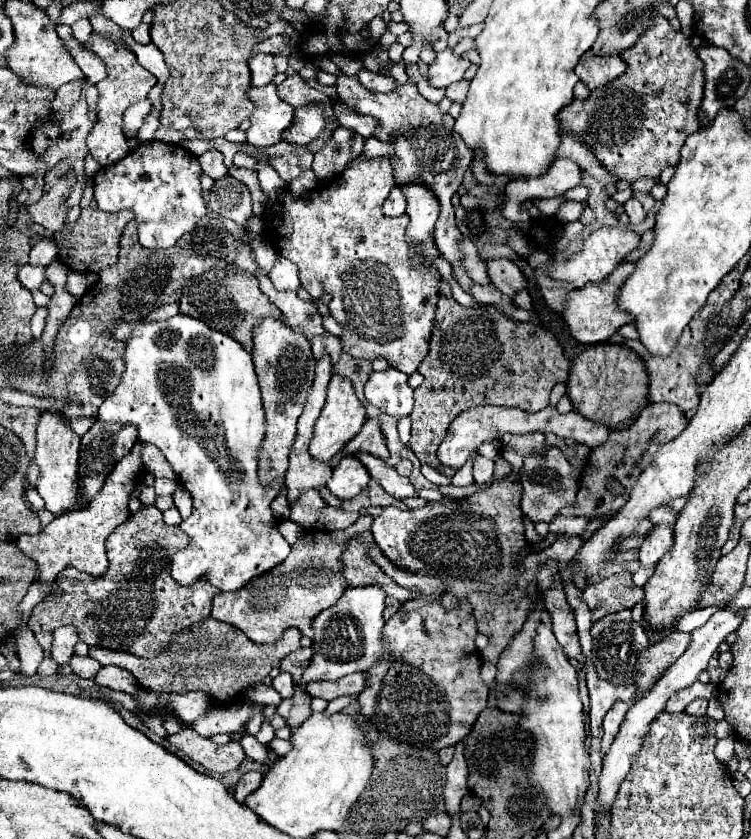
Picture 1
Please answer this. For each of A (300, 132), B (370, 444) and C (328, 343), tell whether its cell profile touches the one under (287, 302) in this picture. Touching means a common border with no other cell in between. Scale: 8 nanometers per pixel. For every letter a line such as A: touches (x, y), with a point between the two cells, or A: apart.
A: apart
B: apart
C: touches (316, 335)

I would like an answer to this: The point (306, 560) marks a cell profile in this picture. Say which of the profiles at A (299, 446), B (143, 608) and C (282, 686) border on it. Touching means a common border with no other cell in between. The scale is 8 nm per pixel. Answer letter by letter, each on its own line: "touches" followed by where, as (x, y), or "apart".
A: apart
B: touches (211, 603)
C: apart

